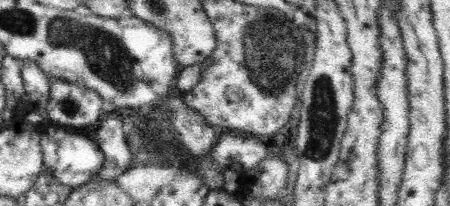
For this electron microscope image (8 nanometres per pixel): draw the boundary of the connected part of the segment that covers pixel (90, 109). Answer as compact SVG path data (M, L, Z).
M66 81L51 82L49 100L43 115L54 125L86 127L99 123L107 109L103 99L91 89Z

